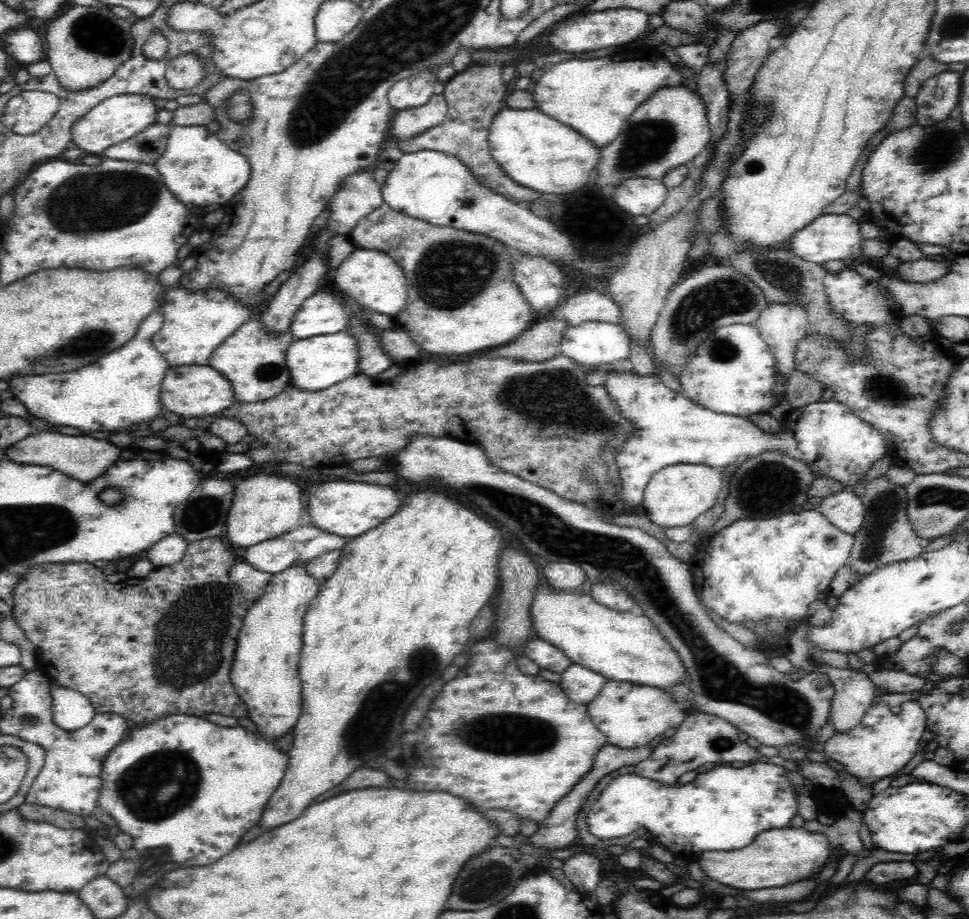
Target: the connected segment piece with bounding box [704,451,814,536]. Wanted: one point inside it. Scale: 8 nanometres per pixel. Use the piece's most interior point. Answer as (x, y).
(771, 483)

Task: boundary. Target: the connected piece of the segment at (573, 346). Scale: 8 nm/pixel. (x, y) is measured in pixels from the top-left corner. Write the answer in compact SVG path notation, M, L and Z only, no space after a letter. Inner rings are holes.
M587 321L570 326L560 343L561 353L583 366L612 364L630 357L628 333L618 324Z

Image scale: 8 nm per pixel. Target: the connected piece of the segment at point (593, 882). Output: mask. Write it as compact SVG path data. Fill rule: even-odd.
M578 854L570 858L566 856L563 861L564 876L574 884L575 890L591 897L602 879L600 860L592 854Z

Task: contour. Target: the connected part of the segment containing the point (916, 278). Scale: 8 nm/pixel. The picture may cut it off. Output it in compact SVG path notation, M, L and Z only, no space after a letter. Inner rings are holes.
M929 257L914 262L900 262L895 270L895 276L898 280L908 283L930 284L940 280L950 272L948 261L932 261Z

